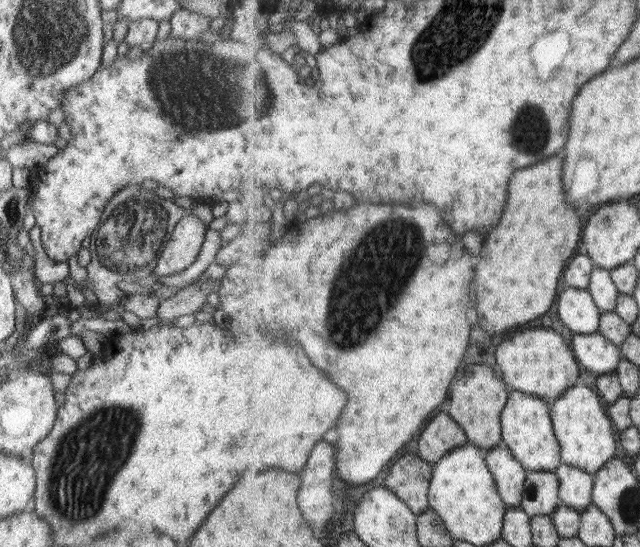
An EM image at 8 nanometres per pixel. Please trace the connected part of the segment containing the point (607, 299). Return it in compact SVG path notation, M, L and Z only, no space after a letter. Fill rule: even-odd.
M598 266L596 272L593 273L593 284L588 290L593 293L593 297L597 299L597 304L601 307L603 313L614 312L619 308L621 302L621 289L613 279L612 271Z

